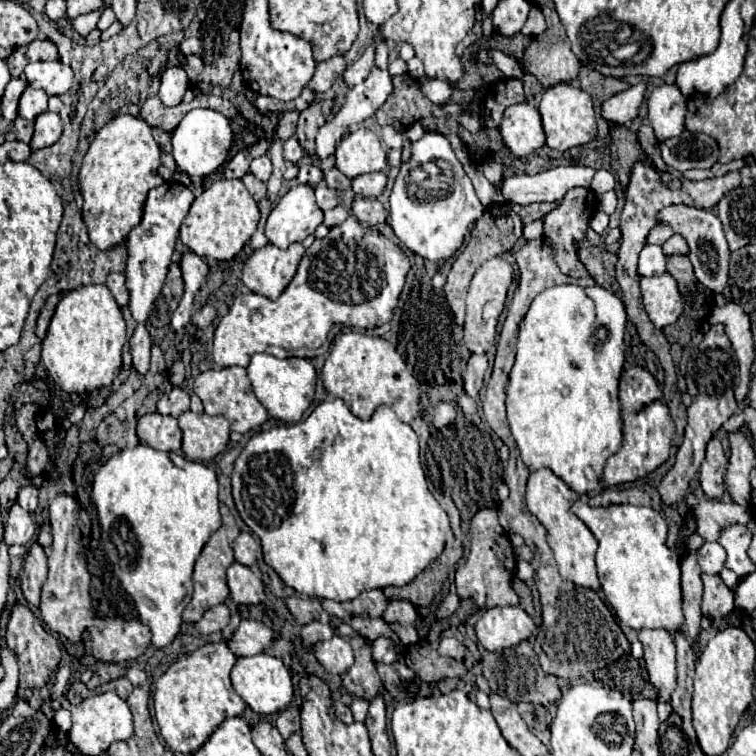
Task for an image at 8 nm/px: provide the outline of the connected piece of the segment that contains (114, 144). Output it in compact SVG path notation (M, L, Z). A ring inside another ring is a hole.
M118 115L96 133L78 173L80 193L84 197L82 219L96 247L106 249L122 243L130 229L140 223L148 191L164 183L158 167L160 147L152 137L152 127L142 117Z

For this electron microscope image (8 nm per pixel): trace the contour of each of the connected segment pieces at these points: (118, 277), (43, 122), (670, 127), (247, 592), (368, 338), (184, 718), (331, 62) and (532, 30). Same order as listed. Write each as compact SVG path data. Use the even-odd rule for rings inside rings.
M110 273L106 279L106 287L112 291L112 295L120 307L128 305L128 291L124 287L124 275L122 273Z
M42 113L36 117L36 131L34 131L34 137L30 141L30 147L32 149L42 149L42 147L48 147L52 143L58 141L62 133L62 121L60 121L60 115L58 113Z
M660 85L648 99L648 119L656 131L656 137L668 139L684 131L686 97L676 85Z
M232 563L228 569L230 597L236 605L258 605L266 599L262 579L250 567Z
M390 321L378 327L375 335L374 329L347 330L334 339L334 347L322 369L324 389L330 395L340 397L358 419L370 419L374 409L382 403L404 423L410 423L420 415L420 385L406 367L405 358L397 351L397 330Z
M208 643L192 655L176 661L158 681L154 689L154 711L160 733L172 751L192 755L202 747L210 733L228 717L244 713L246 703L238 697L230 683L230 669L236 655L222 643Z
M334 55L334 57L330 57L330 59L326 59L326 61L322 61L322 63L316 65L316 73L314 73L314 77L310 79L308 87L310 87L314 93L324 93L324 91L328 91L328 89L334 85L336 77L338 77L344 69L346 69L344 57L342 57L342 55Z
M532 7L530 9L530 15L522 27L522 35L539 35L546 29L546 23L544 23L544 15L538 7Z

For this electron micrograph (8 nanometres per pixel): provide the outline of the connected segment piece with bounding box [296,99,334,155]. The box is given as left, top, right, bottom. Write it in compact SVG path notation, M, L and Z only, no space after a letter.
M322 99L322 101L314 101L308 109L304 109L300 113L296 137L306 153L312 155L314 137L316 137L318 129L332 117L332 109L334 109L334 99Z

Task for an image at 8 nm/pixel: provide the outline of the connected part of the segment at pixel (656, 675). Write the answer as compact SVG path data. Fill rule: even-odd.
M640 629L650 683L658 689L658 701L670 701L676 687L676 649L666 629Z

